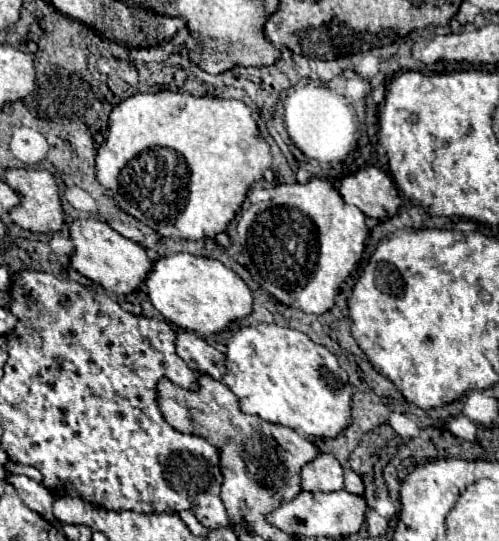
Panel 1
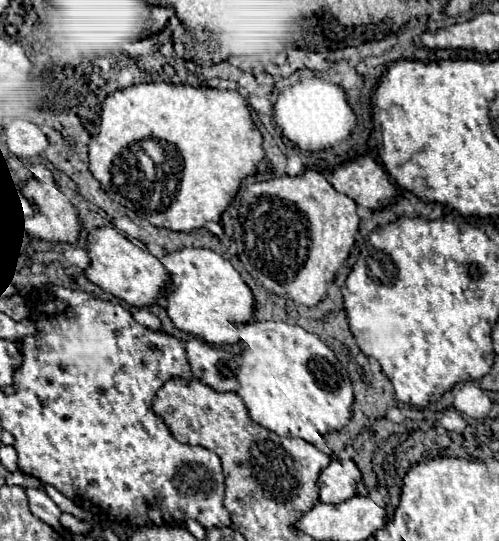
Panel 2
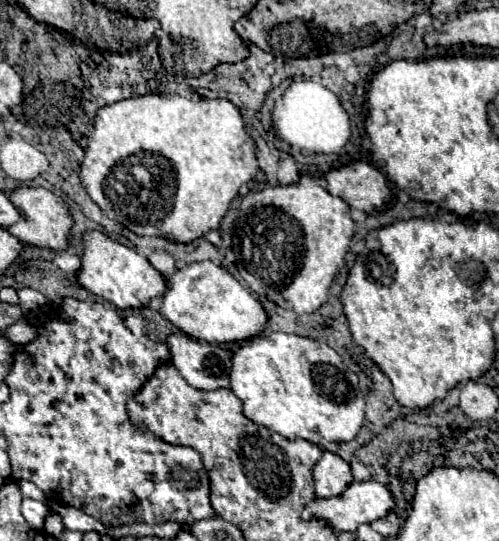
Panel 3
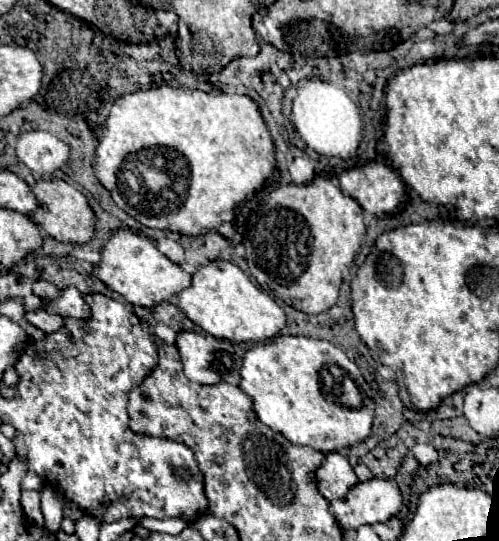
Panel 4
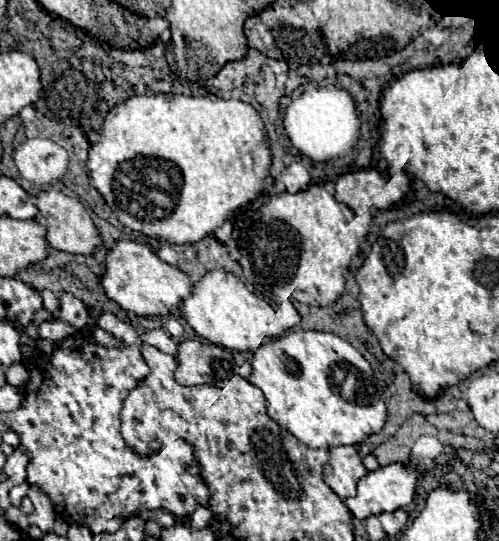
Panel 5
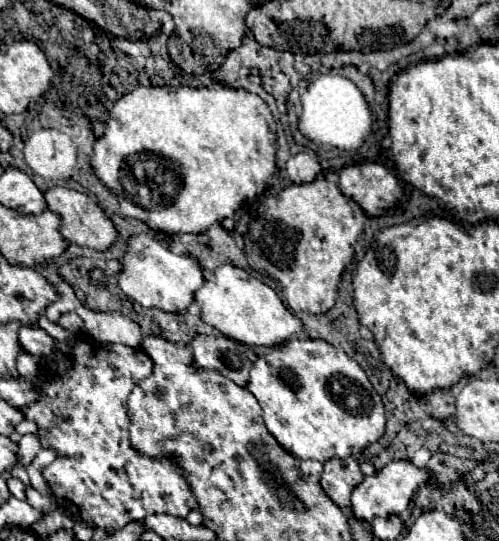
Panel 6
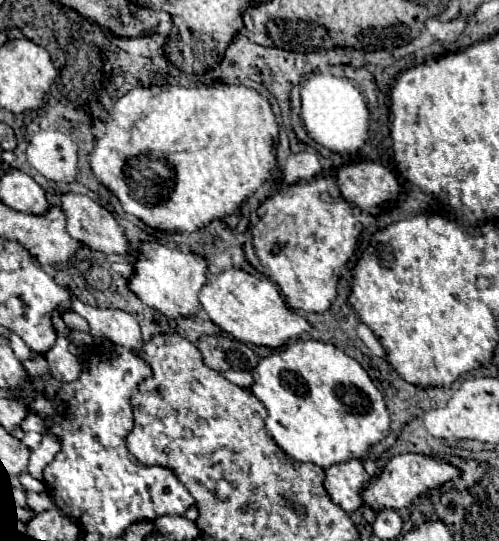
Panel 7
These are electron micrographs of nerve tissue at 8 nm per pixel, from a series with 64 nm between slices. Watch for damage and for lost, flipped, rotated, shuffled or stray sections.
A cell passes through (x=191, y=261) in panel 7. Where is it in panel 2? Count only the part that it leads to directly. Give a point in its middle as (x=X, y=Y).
(x=119, y=267)

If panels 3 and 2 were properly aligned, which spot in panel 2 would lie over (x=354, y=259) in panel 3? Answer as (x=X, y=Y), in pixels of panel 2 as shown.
(x=356, y=253)

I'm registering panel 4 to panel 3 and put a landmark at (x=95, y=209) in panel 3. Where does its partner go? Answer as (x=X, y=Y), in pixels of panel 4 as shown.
(x=108, y=201)

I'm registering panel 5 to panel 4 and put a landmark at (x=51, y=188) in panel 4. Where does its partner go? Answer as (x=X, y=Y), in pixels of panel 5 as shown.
(x=45, y=196)

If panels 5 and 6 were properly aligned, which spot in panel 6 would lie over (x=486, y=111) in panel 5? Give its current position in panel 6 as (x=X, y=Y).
(x=480, y=119)

